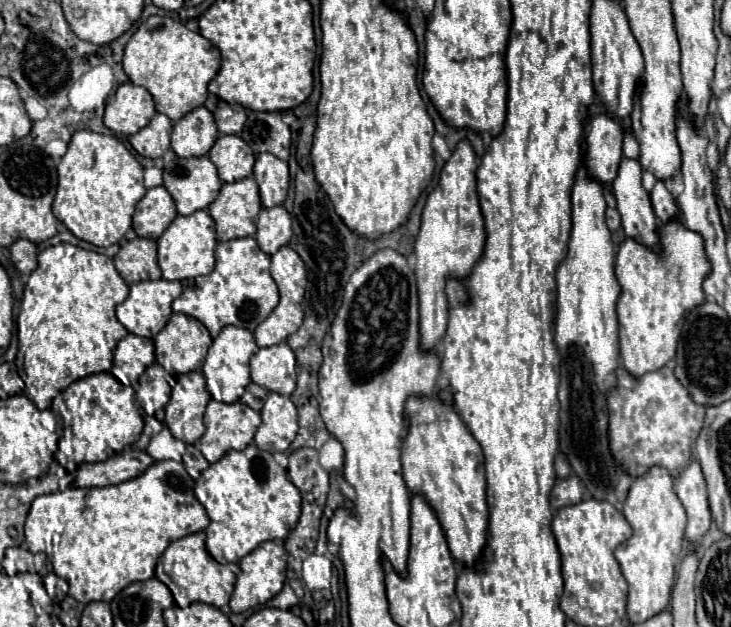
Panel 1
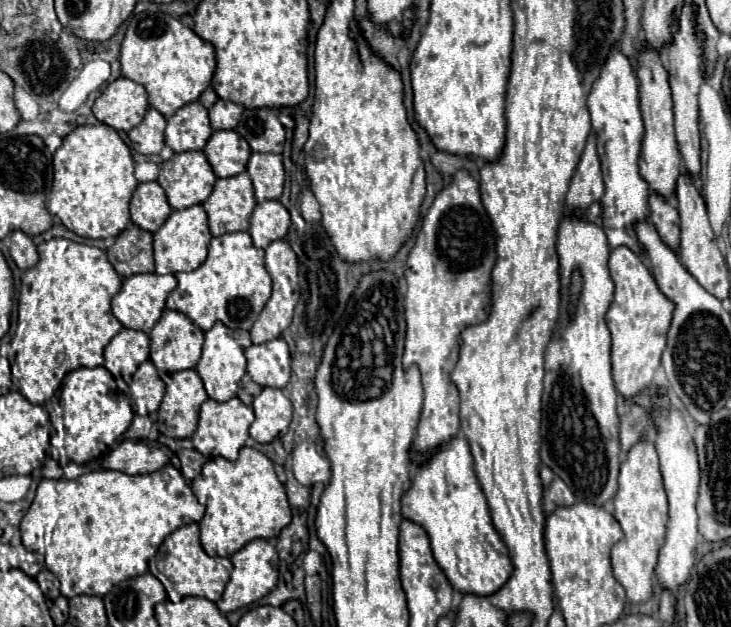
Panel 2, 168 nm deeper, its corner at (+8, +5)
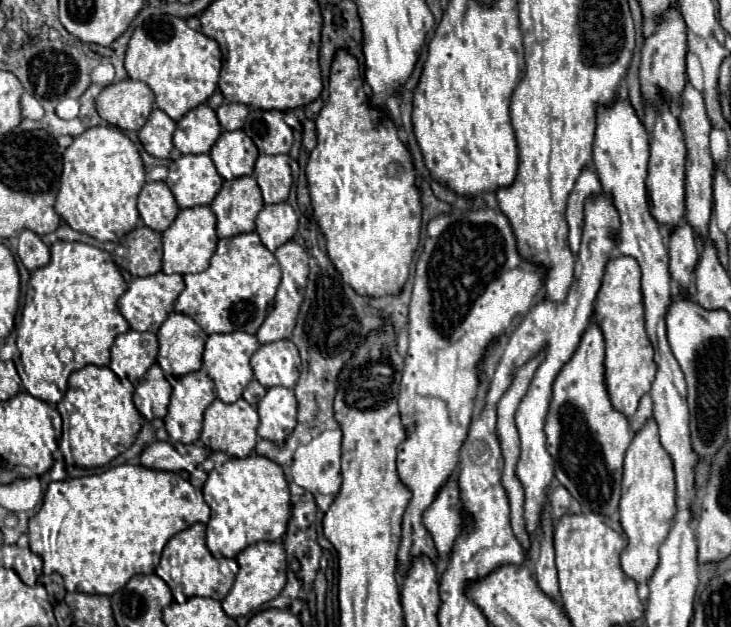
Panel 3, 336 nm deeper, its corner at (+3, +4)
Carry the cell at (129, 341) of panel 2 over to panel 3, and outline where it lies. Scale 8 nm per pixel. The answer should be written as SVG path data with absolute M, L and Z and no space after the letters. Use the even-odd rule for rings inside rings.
M129 329L111 347L109 367L117 377L137 383L157 359L157 337Z

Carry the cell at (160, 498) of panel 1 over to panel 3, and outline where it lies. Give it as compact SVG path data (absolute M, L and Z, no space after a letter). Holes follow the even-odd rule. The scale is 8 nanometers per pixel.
M119 465L119 467L111 467L101 475L87 475L87 477L79 477L79 479L65 479L65 481L53 481L49 483L45 497L43 497L43 505L41 509L33 515L33 519L29 519L29 549L41 559L43 559L43 573L59 573L65 581L65 589L71 593L93 593L93 595L113 595L115 591L119 591L123 585L127 585L127 581L133 575L139 573L153 573L155 565L159 563L161 551L165 547L165 543L179 531L189 529L193 523L207 523L209 521L209 507L203 501L203 493L201 489L193 487L189 481L181 479L177 473L169 473L169 471L155 471L155 469L147 469L141 465Z

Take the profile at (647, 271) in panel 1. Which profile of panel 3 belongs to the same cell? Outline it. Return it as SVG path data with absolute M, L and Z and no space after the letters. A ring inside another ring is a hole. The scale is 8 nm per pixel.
M633 257L611 259L605 267L603 285L595 303L595 319L605 337L605 381L609 397L615 409L623 415L633 417L639 399L649 393L655 381L655 359L653 345L645 331L645 307L641 291L641 271Z

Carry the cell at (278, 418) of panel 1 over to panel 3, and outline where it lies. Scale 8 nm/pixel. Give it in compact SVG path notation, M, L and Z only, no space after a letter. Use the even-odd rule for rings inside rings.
M271 387L257 405L259 411L259 437L283 445L297 425L297 399L293 389Z

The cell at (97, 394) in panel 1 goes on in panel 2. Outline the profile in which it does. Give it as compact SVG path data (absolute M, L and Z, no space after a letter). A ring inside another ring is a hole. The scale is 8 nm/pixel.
M76 368L62 380L60 392L46 403L55 433L50 439L49 455L61 466L70 462L84 464L106 452L118 436L132 424L128 385L116 379L106 368Z

